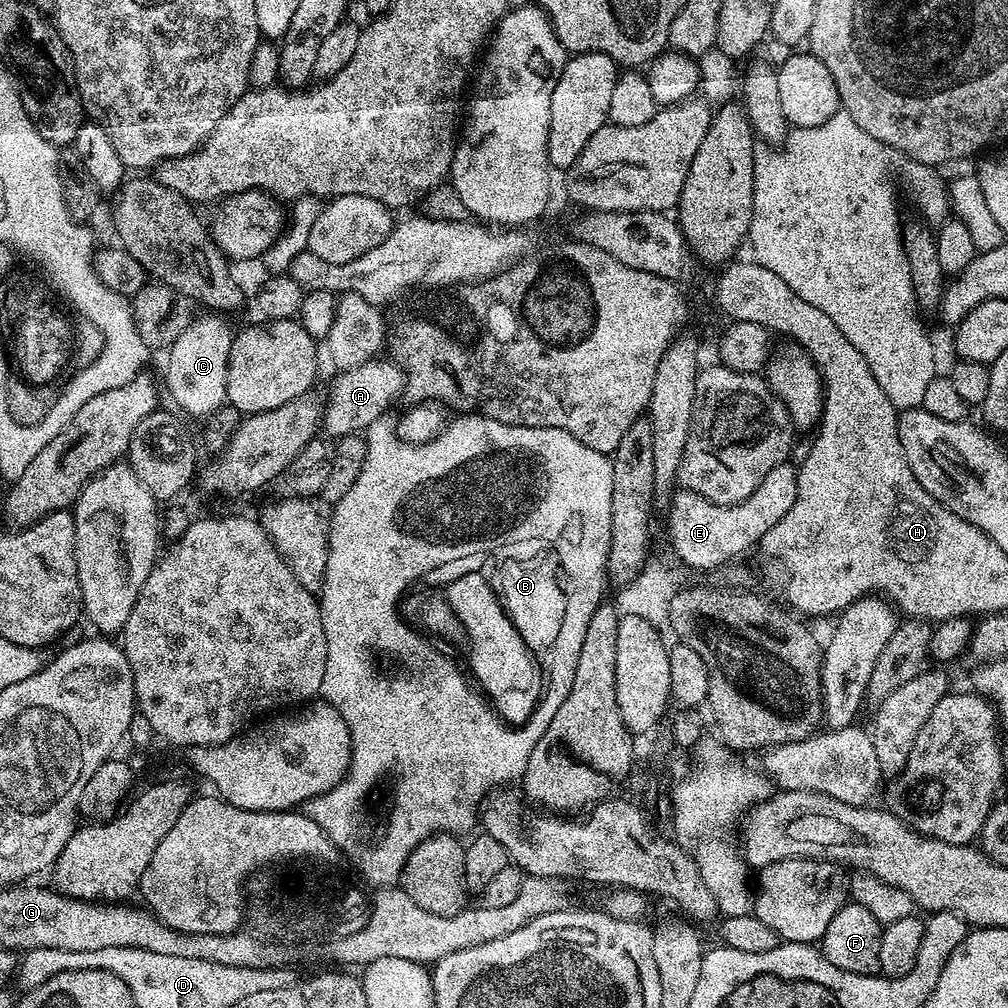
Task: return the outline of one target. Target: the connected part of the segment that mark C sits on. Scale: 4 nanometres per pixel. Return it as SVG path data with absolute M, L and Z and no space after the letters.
M204 314L197 315L186 330L170 348L167 349L168 355L168 392L172 395L172 400L177 404L177 409L185 408L192 416L211 417L220 408L225 406L228 399L226 390L226 374L228 373L228 359L230 358L230 346L234 335L233 329L228 329L228 324L221 315Z

